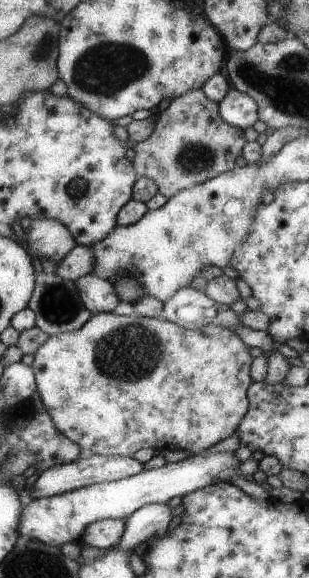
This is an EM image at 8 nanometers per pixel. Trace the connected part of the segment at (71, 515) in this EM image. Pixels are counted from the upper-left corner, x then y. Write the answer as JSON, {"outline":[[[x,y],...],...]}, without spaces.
{"outline":[[[230,452],[203,455],[189,455],[186,459],[174,463],[165,463],[162,467],[139,471],[137,474],[109,482],[93,483],[81,488],[68,490],[50,497],[31,499],[22,506],[17,523],[19,537],[39,540],[45,544],[61,546],[78,541],[88,524],[101,519],[125,519],[135,509],[149,503],[167,503],[173,496],[183,496],[207,487],[215,482],[227,482],[240,488],[254,499],[267,499],[263,486],[247,482],[238,472],[239,463]]]}

